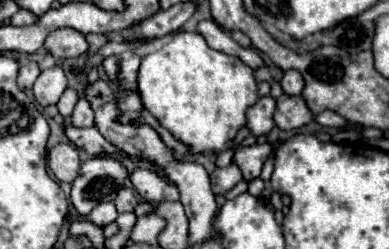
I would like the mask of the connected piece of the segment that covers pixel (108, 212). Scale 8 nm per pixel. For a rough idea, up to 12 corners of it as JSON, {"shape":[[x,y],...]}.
{"shape":[[98,204],[86,220],[104,228],[118,218],[114,204]]}

